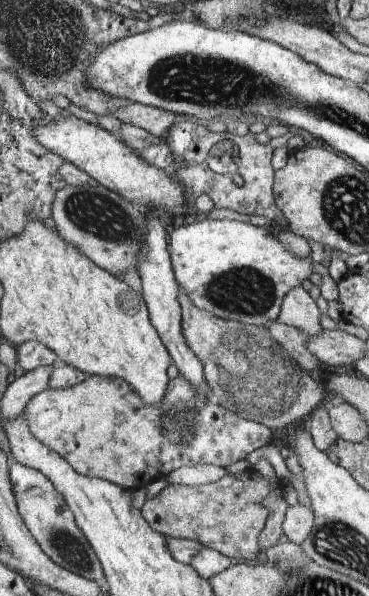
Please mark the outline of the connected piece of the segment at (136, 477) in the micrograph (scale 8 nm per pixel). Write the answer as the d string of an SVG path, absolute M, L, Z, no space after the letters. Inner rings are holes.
M183 374L170 380L170 389L159 406L147 406L138 392L123 378L107 378L91 375L89 380L73 388L48 389L25 408L31 432L49 448L61 454L83 476L109 480L123 486L125 490L137 491L147 488L156 480L163 479L179 468L210 463L221 467L231 466L245 460L255 449L270 443L271 431L257 420L242 418L237 411L231 411L208 396L199 396L198 390Z

